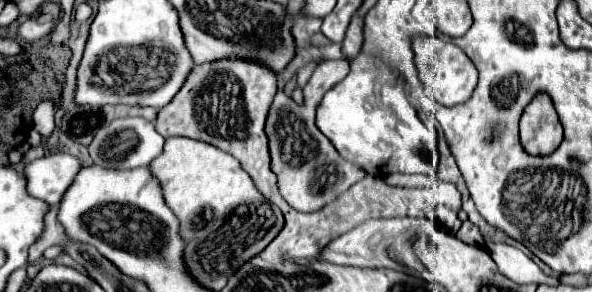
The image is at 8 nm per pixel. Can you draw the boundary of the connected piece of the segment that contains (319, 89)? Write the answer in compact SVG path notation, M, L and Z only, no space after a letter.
M345 59L319 63L313 77L303 87L303 95L305 95L303 105L297 105L283 91L279 91L269 109L269 121L265 125L267 127L265 133L269 137L273 171L277 173L281 195L297 211L323 209L329 201L335 201L341 193L345 193L351 185L355 185L367 175L363 169L359 169L351 161L345 161L341 155L337 155L337 149L315 125L315 109L319 101L331 87L343 81L347 73L349 73L349 61Z

